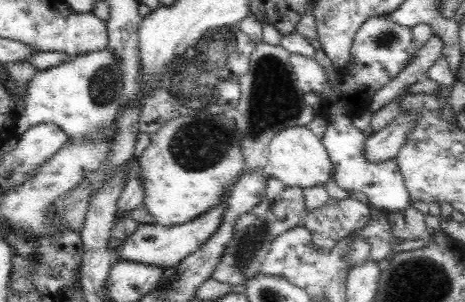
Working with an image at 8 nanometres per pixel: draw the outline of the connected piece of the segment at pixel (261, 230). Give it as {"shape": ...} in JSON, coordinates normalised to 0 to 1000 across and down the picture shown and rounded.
{"shape":[[[578,583],[561,666],[510,722],[505,745],[501,745],[497,795],[484,808],[484,828],[480,828],[452,921],[495,947],[525,944],[533,924],[557,907],[583,805],[617,762],[654,745],[658,702],[658,662],[645,619],[615,616],[596,589]]]}

